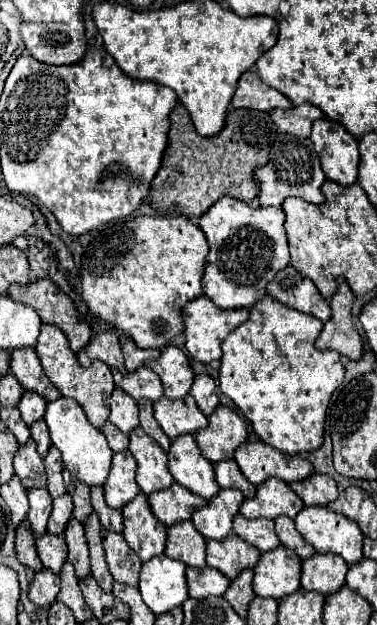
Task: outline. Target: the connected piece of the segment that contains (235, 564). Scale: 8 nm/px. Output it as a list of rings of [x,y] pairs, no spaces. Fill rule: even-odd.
[[[229,535],[223,541],[207,541],[207,565],[219,569],[231,581],[241,573],[241,569],[253,569],[261,553],[237,535]]]

